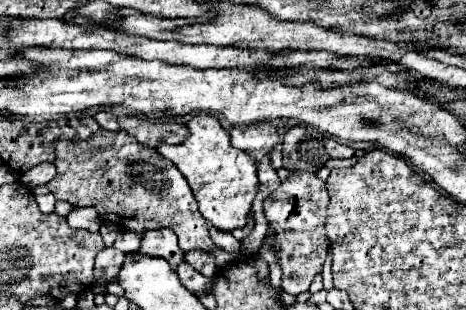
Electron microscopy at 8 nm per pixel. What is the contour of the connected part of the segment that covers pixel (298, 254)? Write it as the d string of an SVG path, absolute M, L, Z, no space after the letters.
M291 172L281 186L265 200L265 218L269 222L269 234L275 236L279 248L279 264L283 270L281 288L287 294L303 294L309 290L315 274L323 270L325 256L329 252L329 238L325 234L325 210L329 198L325 182L309 172Z

